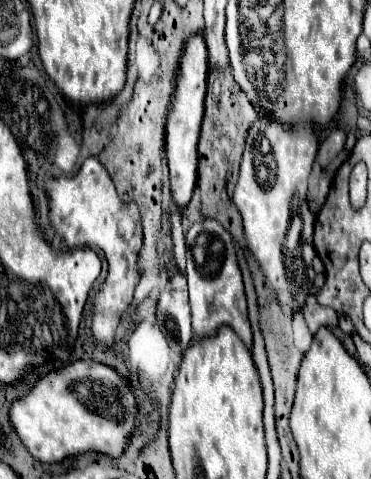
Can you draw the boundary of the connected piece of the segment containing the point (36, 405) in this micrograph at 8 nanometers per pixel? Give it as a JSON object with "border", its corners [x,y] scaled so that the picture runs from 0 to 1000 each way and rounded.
{"border":[[[216,749],[113,783],[81,820],[32,846],[27,879],[102,962],[156,967],[237,942],[323,954],[361,904],[361,883],[377,883],[377,854],[340,787],[280,758]]]}

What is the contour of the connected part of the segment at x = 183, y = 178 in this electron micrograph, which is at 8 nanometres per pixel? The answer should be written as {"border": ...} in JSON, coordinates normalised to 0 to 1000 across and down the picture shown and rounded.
{"border":[[[518,73],[501,90],[496,115],[480,140],[480,173],[469,190],[464,232],[447,257],[447,328],[458,353],[458,399],[464,420],[480,436],[496,436],[518,411],[528,390],[528,349],[534,349],[534,286],[539,261],[550,240],[550,194],[555,194],[555,165],[561,165],[561,102],[544,73]]]}

